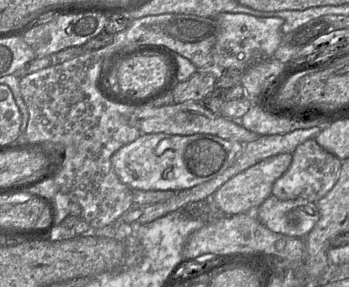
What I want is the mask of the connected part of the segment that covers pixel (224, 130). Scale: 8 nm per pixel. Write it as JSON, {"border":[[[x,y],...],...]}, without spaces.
{"border":[[[186,101],[171,105],[156,107],[151,105],[134,108],[130,115],[129,124],[142,134],[165,133],[170,135],[210,134],[225,140],[246,144],[257,140],[260,136],[245,129],[238,121],[214,114],[202,102]]]}

